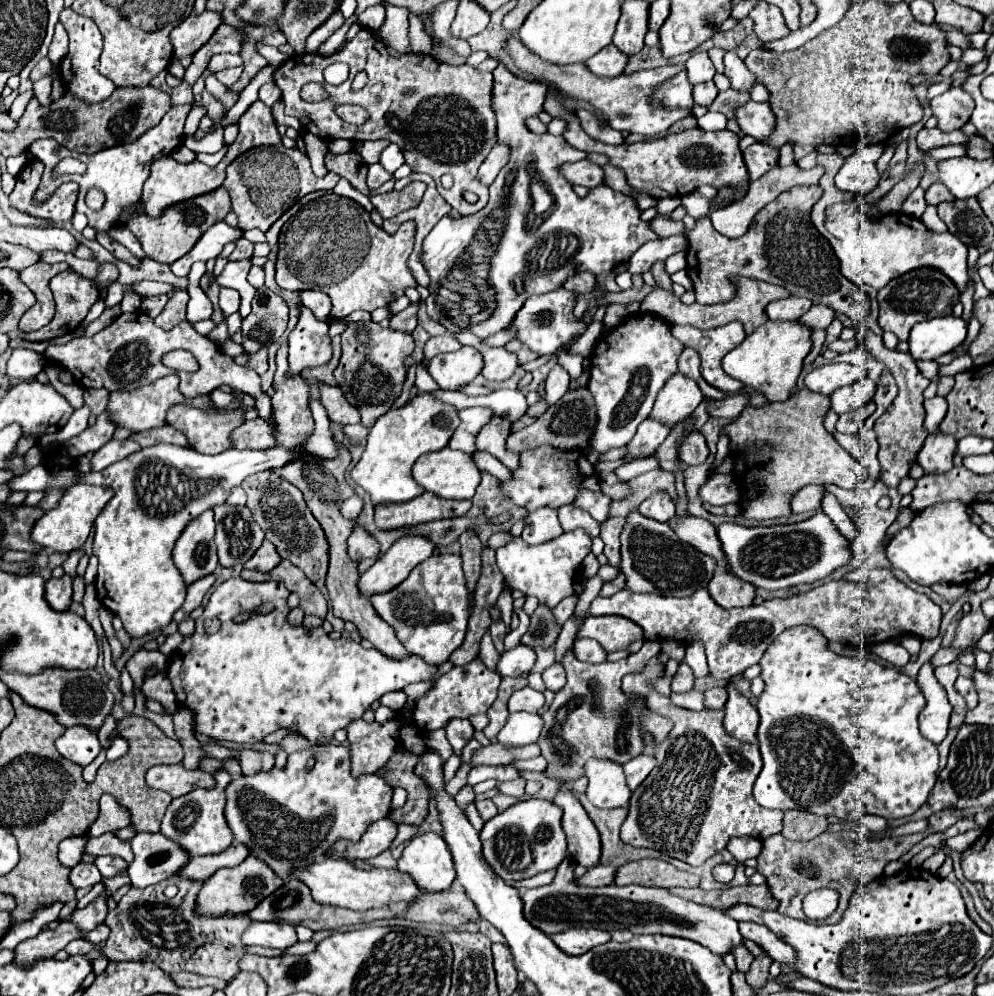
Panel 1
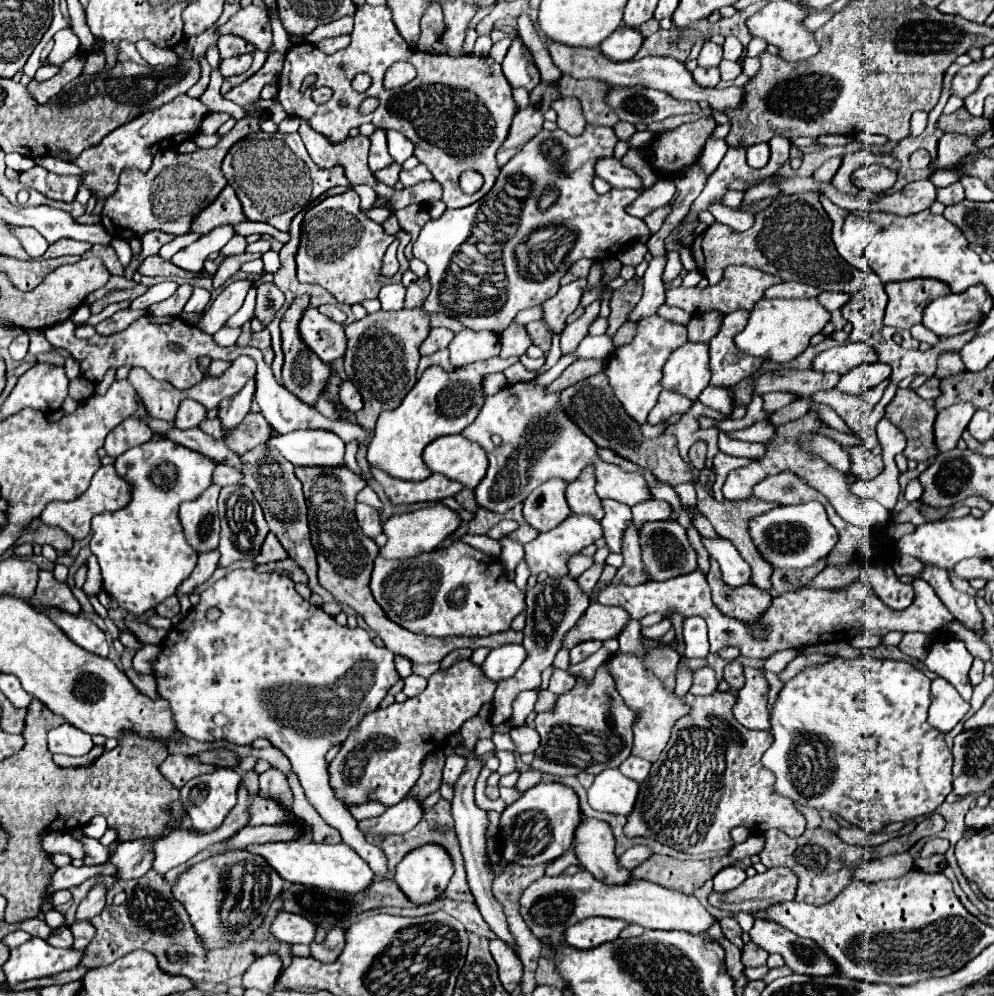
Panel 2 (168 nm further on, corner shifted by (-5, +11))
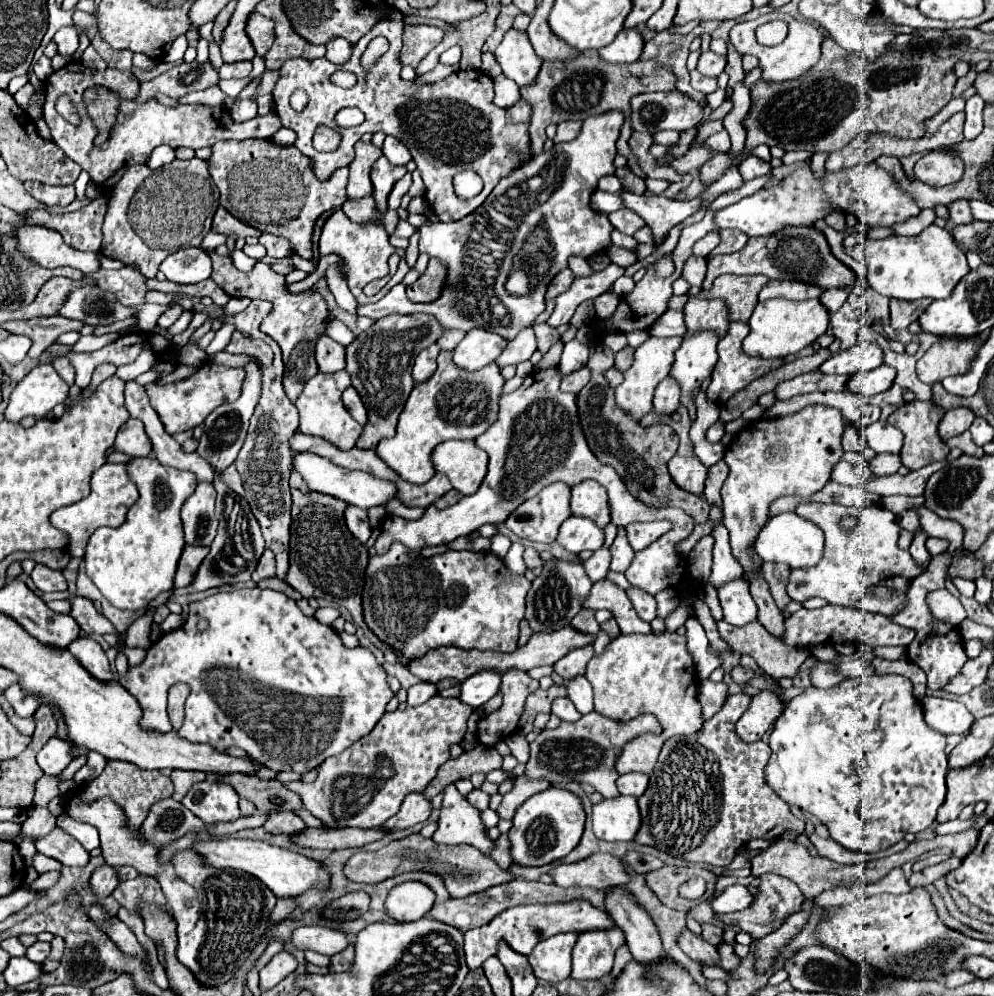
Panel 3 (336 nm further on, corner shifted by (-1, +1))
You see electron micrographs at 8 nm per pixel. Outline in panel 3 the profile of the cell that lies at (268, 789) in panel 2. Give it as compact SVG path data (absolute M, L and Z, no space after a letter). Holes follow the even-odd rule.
M270 811L268 819L264 823L264 829L270 833L284 833L294 835L302 831L306 825L294 811Z

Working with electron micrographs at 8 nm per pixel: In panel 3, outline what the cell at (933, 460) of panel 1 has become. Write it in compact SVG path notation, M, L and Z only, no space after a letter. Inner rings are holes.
M964 407L962 409L950 409L938 425L938 433L940 433L942 441L948 441L950 437L964 433L972 425L974 419L976 419L976 415L970 409L964 409Z

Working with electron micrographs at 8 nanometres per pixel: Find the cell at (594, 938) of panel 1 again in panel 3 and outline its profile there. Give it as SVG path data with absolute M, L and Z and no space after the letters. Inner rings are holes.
M612 927L608 931L580 933L572 949L572 977L602 979L612 971L614 953L624 943L626 937L620 927Z

